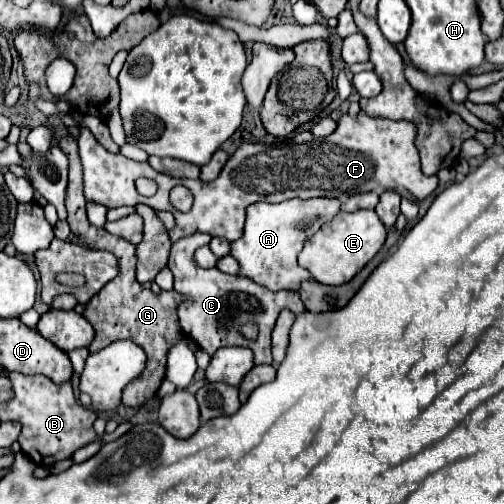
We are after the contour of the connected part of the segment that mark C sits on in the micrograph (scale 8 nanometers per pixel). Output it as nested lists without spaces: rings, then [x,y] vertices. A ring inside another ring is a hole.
[[[197,232],[177,240],[171,248],[167,268],[175,276],[175,292],[181,292],[191,298],[191,302],[181,302],[177,306],[177,316],[179,316],[183,334],[189,340],[197,342],[197,346],[207,354],[215,354],[215,350],[223,346],[247,346],[255,354],[255,364],[271,364],[271,332],[279,312],[283,308],[305,310],[303,302],[299,300],[297,292],[289,292],[289,290],[271,292],[245,276],[229,276],[217,268],[203,270],[195,262],[195,250],[210,241],[209,234]],[[247,320],[253,320],[259,324],[259,338],[255,342],[239,336],[239,326],[245,324]]]

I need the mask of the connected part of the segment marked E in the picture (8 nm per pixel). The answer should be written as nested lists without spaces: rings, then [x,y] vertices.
[[[373,210],[339,212],[305,242],[303,250],[299,252],[299,266],[309,270],[311,278],[321,284],[341,286],[349,282],[383,248],[385,238],[387,230]]]

